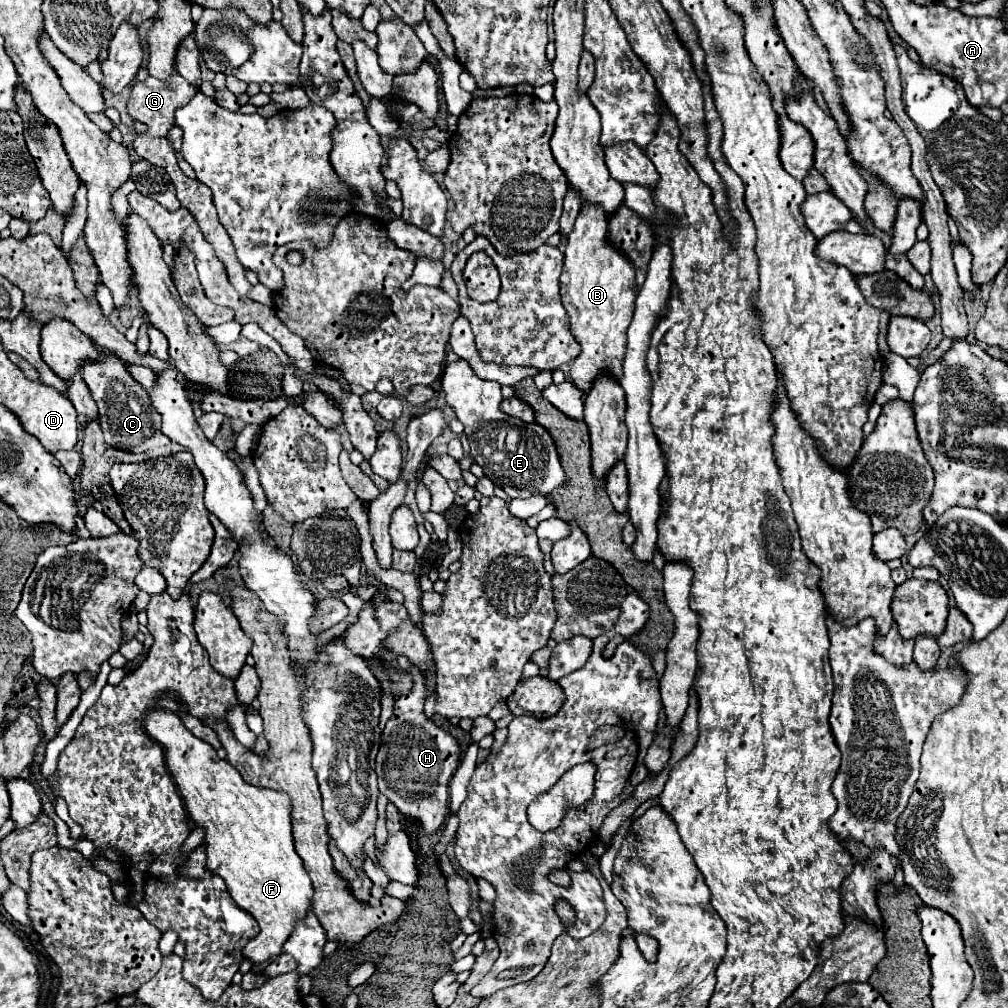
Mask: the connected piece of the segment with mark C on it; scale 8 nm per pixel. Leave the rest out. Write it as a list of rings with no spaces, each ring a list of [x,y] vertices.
[[[99,351],[95,363],[83,363],[83,379],[99,407],[99,421],[107,445],[131,453],[143,453],[171,443],[167,435],[159,431],[159,413],[151,407],[147,389],[133,379],[117,355]]]

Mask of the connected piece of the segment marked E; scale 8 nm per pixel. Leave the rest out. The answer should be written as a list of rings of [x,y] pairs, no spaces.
[[[459,359],[445,365],[441,387],[445,391],[447,405],[455,409],[457,419],[465,425],[473,459],[483,467],[485,475],[511,499],[527,499],[533,495],[549,497],[553,489],[563,487],[567,475],[559,463],[551,433],[539,423],[523,423],[521,419],[499,411],[499,401],[503,401],[499,383],[479,379],[475,371],[471,371],[471,367]]]

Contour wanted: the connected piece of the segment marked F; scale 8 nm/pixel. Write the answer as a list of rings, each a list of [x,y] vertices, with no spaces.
[[[155,707],[145,717],[145,731],[163,745],[165,749],[165,761],[167,769],[179,789],[179,795],[185,801],[185,809],[189,817],[199,825],[207,829],[205,845],[207,845],[207,869],[215,875],[223,877],[227,891],[231,899],[243,907],[247,913],[251,913],[261,931],[255,939],[247,943],[243,949],[243,955],[253,963],[265,963],[275,961],[281,955],[283,943],[289,939],[291,931],[295,929],[295,923],[299,919],[305,919],[305,915],[311,911],[311,895],[313,885],[311,879],[303,867],[303,861],[299,859],[295,851],[295,837],[293,837],[293,819],[291,819],[291,797],[285,791],[273,791],[265,787],[255,787],[247,783],[231,763],[217,757],[217,749],[209,743],[197,739],[183,723],[181,719],[165,711],[161,707]]]

